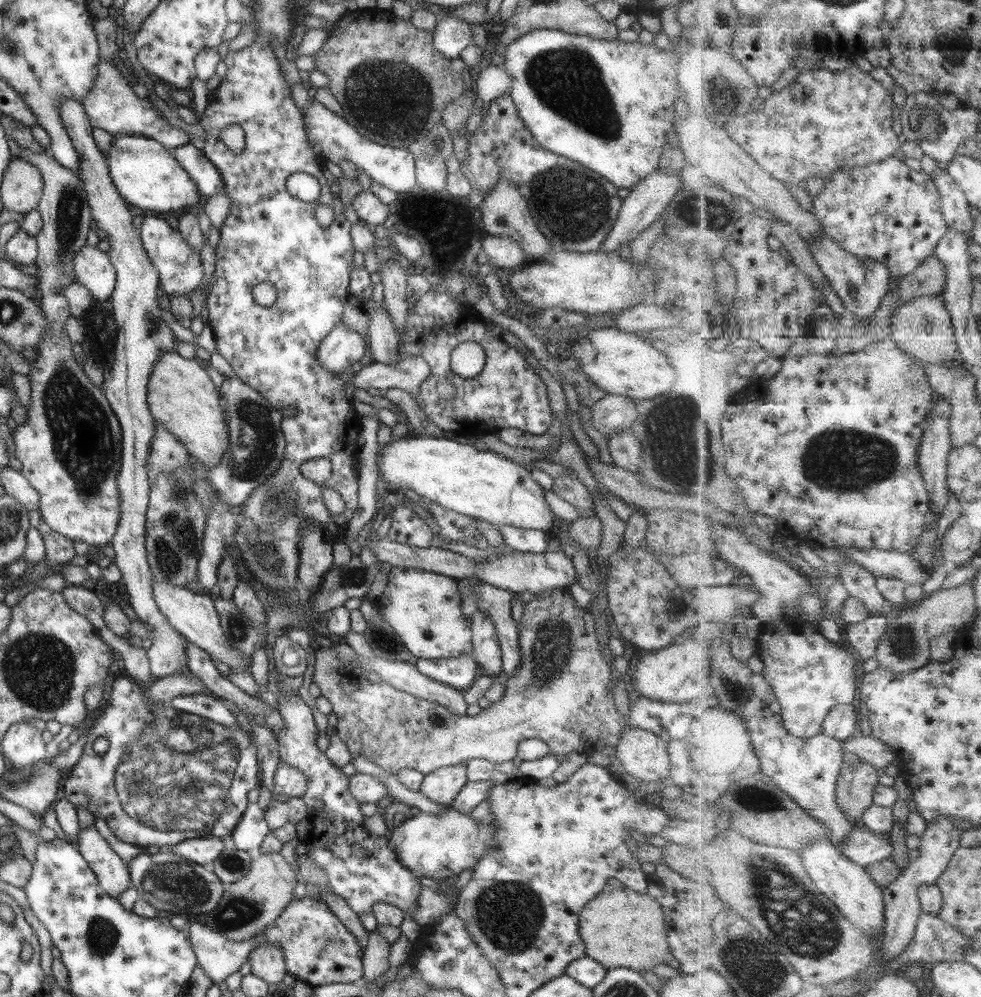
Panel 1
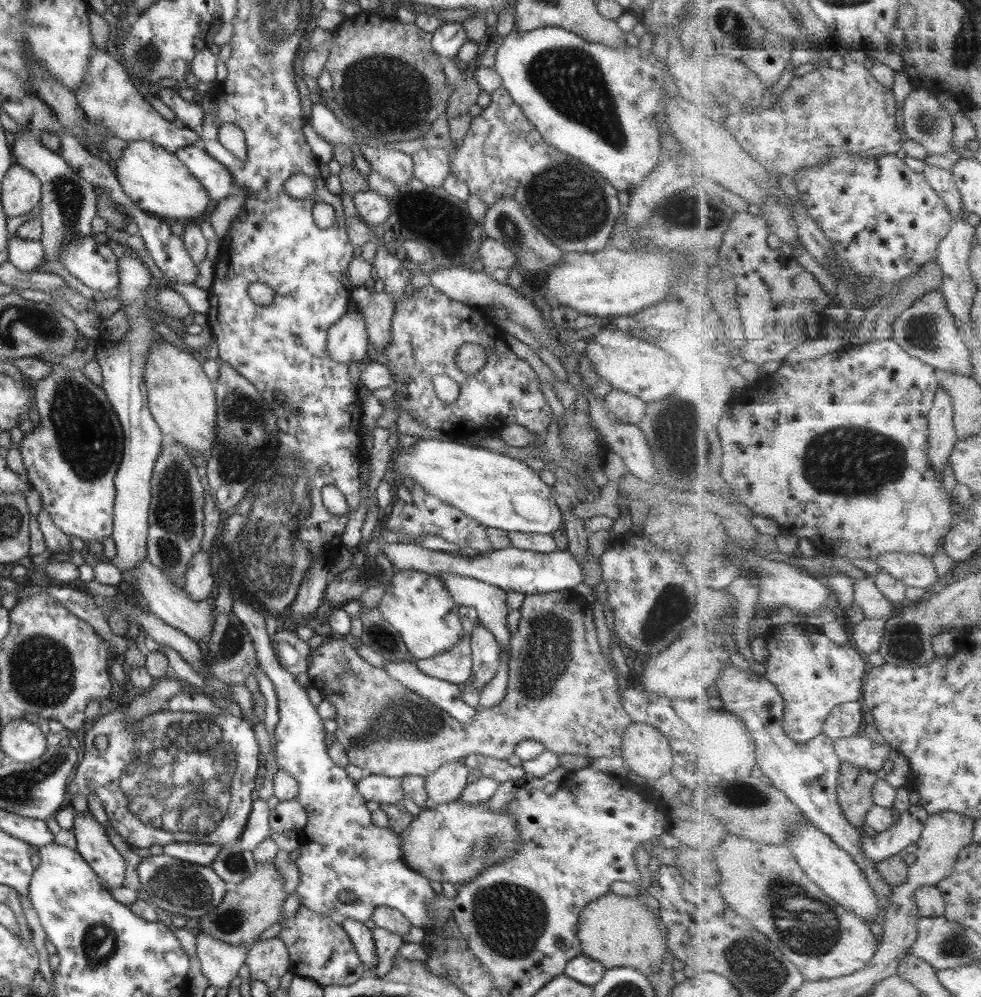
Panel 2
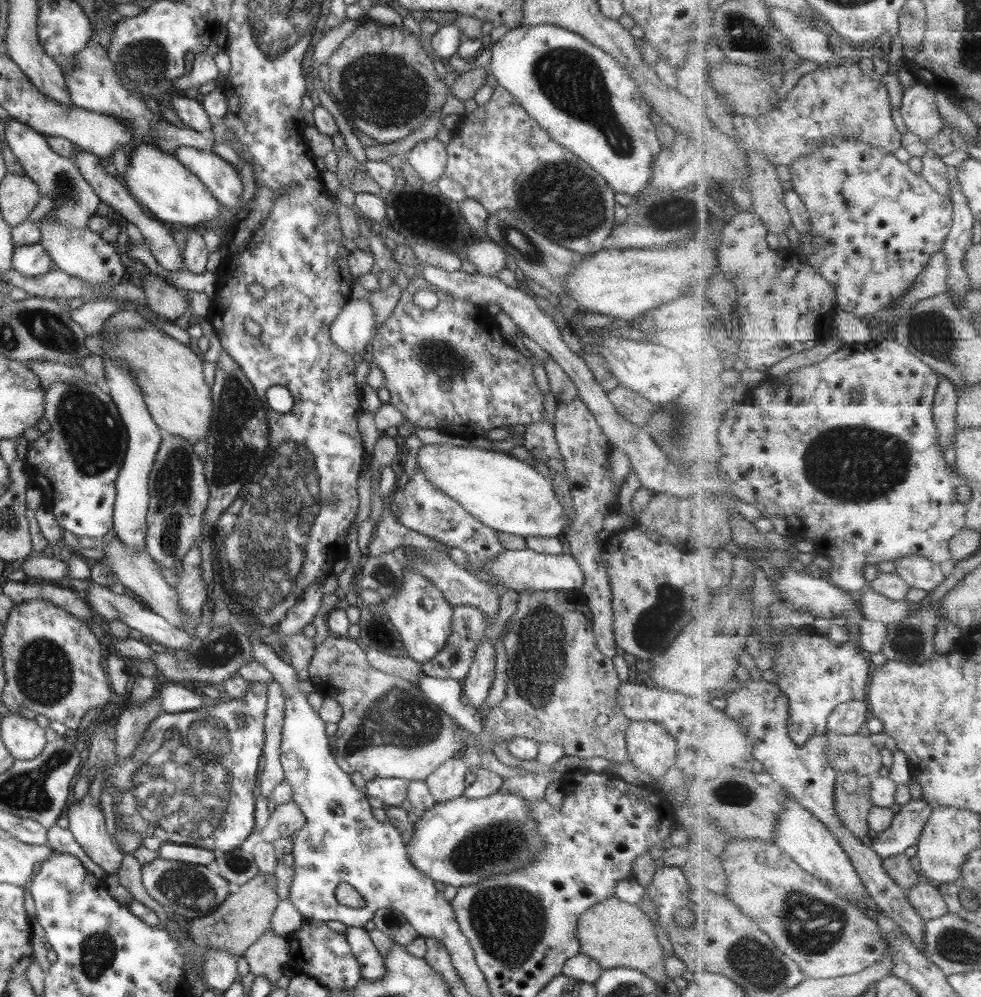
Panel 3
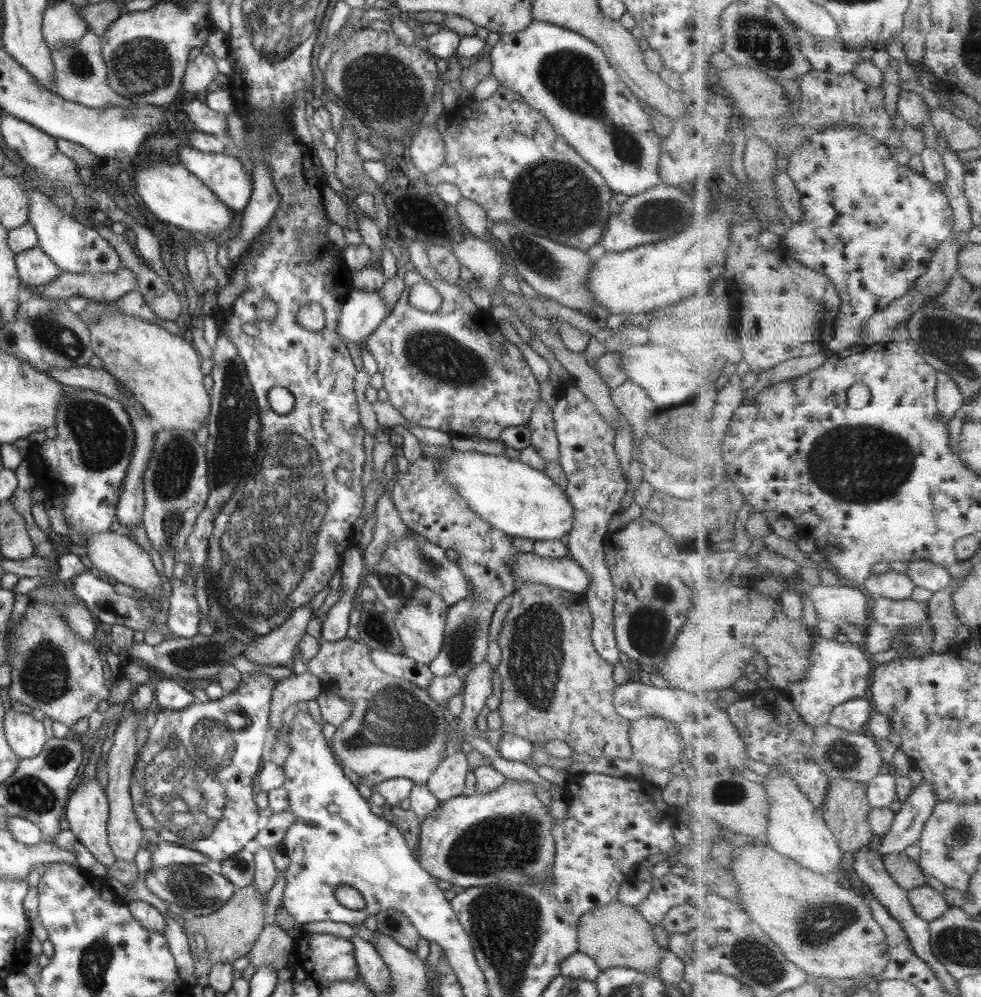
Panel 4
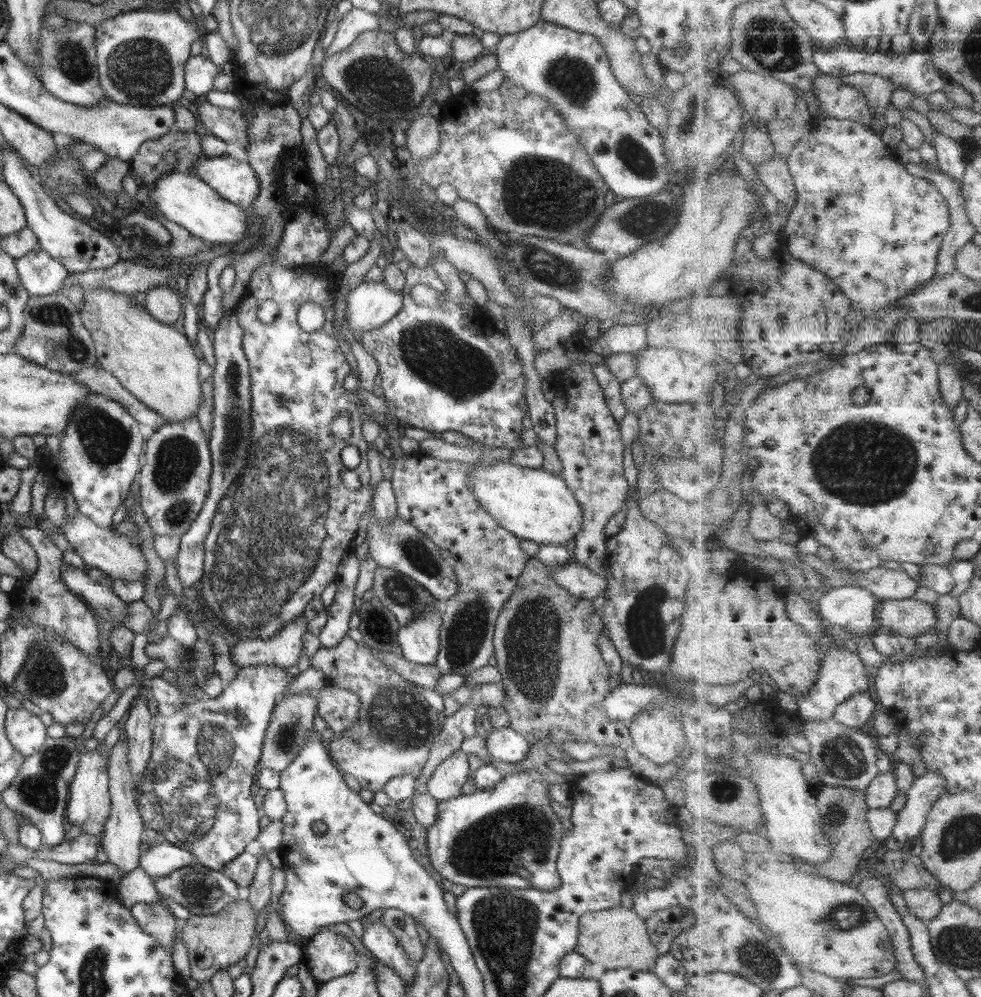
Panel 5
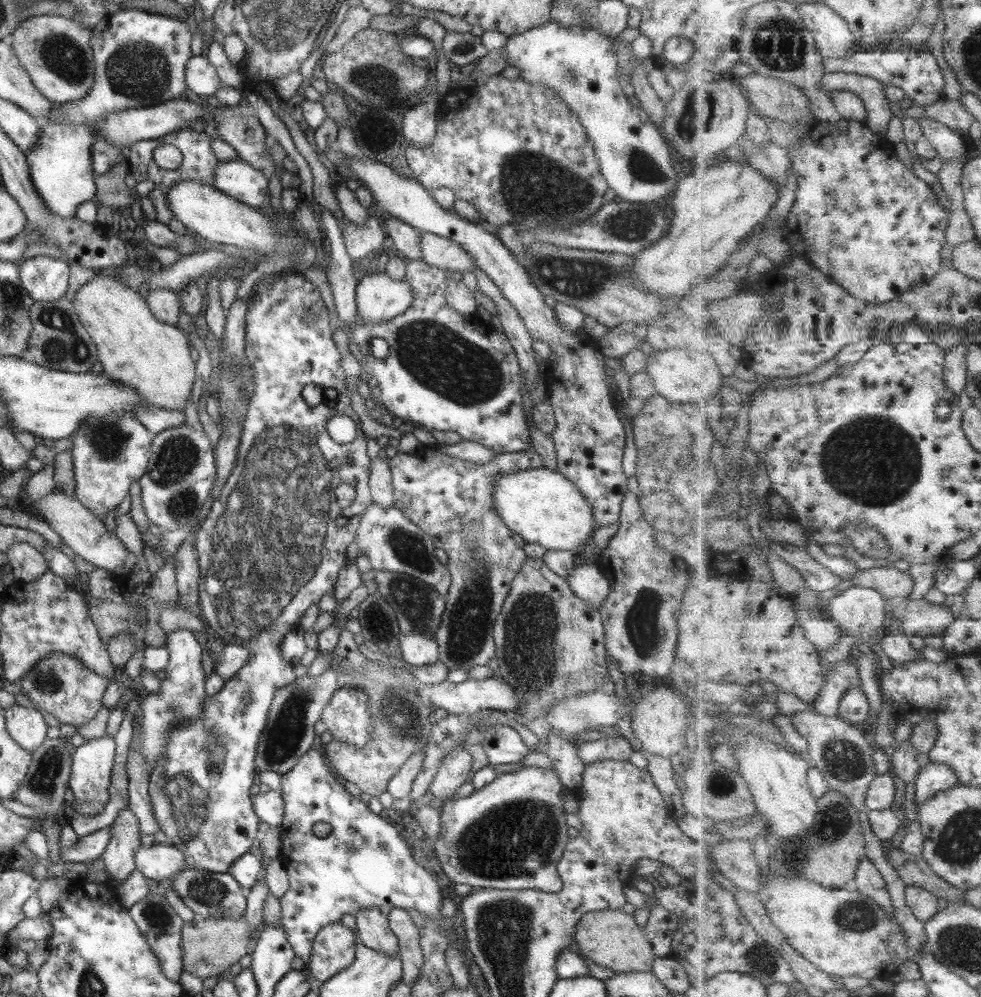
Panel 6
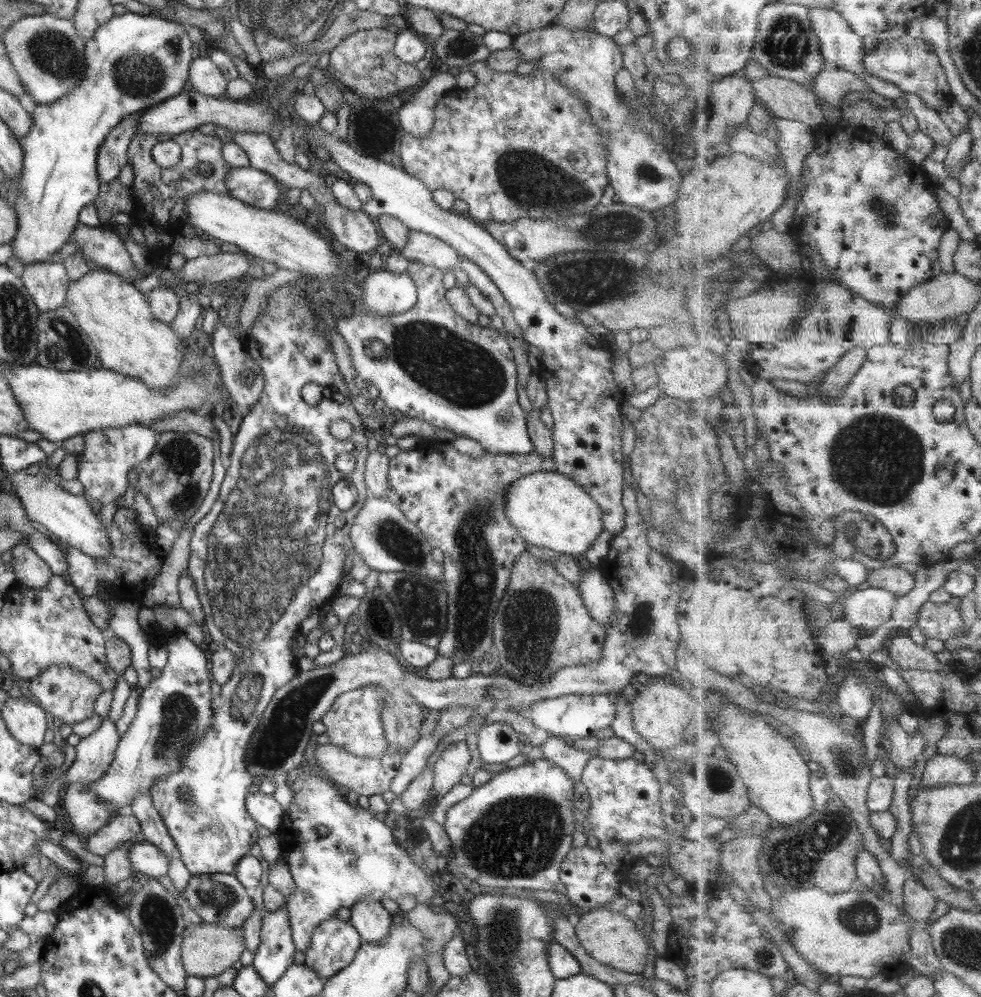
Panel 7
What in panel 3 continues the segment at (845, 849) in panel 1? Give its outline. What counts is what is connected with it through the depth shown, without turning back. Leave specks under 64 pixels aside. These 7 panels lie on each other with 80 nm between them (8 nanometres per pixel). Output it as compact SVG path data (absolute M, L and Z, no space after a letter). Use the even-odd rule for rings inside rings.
M924 796L921 797L903 806L896 813L892 825L868 841L870 847L884 859L903 853L907 848L919 844L924 826L934 811Z

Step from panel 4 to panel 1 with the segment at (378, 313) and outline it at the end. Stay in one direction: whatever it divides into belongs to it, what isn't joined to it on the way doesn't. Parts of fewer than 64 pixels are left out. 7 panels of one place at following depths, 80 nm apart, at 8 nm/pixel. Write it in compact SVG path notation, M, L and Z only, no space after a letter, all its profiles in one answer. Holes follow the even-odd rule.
M342 323L335 326L329 334L319 343L317 350L315 351L315 360L326 370L327 372L333 372L335 374L344 374L347 368L357 362L365 352L365 346L367 342L364 335L357 334L352 330L347 330Z

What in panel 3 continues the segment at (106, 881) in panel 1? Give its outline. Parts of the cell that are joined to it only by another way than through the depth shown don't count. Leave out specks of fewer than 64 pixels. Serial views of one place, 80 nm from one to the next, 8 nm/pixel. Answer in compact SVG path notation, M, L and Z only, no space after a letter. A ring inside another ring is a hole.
M85 795L81 800L74 800L67 809L68 829L72 832L74 842L85 853L85 856L97 864L104 872L104 876L116 874L122 861L122 852L106 833L103 823L103 813L95 806L95 801Z

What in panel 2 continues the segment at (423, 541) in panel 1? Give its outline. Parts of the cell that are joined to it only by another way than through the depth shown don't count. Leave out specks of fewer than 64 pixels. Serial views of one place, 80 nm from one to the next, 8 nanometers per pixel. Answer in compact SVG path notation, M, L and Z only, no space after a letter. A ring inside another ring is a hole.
M413 485L410 491L412 504L405 504L399 499L395 499L394 508L389 514L385 525L389 530L394 530L400 534L406 534L410 538L422 538L425 535L437 535L444 541L452 542L460 547L473 548L477 556L481 556L493 550L485 536L483 525L475 522L472 518L465 516L459 510L439 501L439 499L425 493L421 487Z

